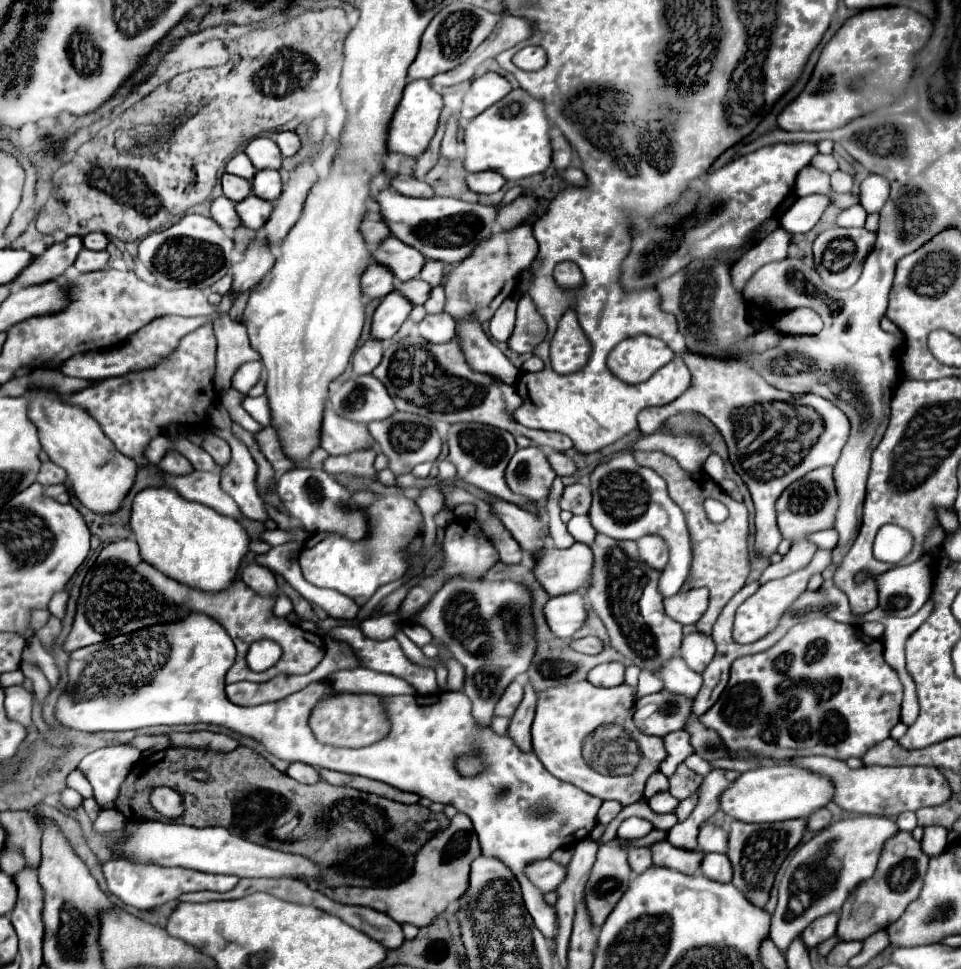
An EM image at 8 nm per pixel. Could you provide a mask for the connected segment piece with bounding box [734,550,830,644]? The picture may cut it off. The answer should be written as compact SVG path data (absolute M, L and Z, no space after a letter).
M818 550L812 558L812 562L798 570L798 572L792 572L790 576L784 576L784 578L778 578L778 580L770 580L766 584L762 584L758 588L756 594L752 594L736 612L736 620L734 620L734 640L740 642L740 644L748 644L748 642L754 642L754 640L760 640L762 636L766 636L768 632L772 632L780 620L780 616L784 614L784 610L790 606L790 602L794 602L800 592L806 590L806 584L810 580L812 574L816 572L822 572L826 566L830 564L830 550Z

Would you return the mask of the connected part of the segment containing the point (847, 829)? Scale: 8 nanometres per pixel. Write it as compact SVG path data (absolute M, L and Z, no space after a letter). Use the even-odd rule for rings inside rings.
M856 816L848 820L840 820L818 834L814 834L808 842L804 842L794 858L790 860L790 866L784 872L784 878L780 882L780 896L778 896L778 906L772 914L772 924L770 924L770 940L780 952L786 952L790 942L794 940L796 934L800 934L812 920L818 916L824 916L828 912L840 910L848 894L862 882L872 878L876 870L876 862L882 850L882 844L898 832L896 822L882 818L882 816ZM808 872L808 896L814 894L814 898L800 898L800 878L798 874ZM820 882L818 890L814 884Z

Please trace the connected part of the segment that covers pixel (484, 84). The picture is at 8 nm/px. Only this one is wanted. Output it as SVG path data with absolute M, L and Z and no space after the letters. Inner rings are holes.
M486 72L484 76L476 78L468 92L464 94L464 102L462 102L462 118L470 120L478 114L482 114L486 108L490 108L492 104L496 104L498 100L502 100L508 92L512 90L510 82L496 74L496 72Z

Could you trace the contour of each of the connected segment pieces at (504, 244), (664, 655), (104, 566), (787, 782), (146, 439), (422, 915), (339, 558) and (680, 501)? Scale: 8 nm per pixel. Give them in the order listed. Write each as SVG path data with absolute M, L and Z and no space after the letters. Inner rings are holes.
M520 224L512 230L502 230L492 234L490 238L484 238L468 258L452 266L452 270L446 274L444 280L444 292L446 292L446 306L444 310L460 318L468 312L476 312L478 320L490 320L496 308L512 294L518 276L530 266L530 260L538 252L538 242L532 236L532 228L528 224Z
M596 534L590 550L594 554L594 566L590 572L588 600L608 630L610 646L628 658L634 666L658 674L666 662L678 656L684 636L682 624L668 618L664 612L662 598L656 588L660 572L648 570L648 566L640 562L636 542L622 542L604 534Z
M118 540L112 544L106 544L98 556L98 562L88 570L82 592L78 598L78 612L74 618L74 626L70 636L64 642L64 648L68 652L76 648L84 648L88 644L104 642L108 638L114 638L118 634L130 634L142 628L150 628L154 624L168 624L184 620L192 612L204 612L208 616L214 616L228 636L236 644L236 662L230 668L230 674L226 676L226 684L250 680L250 682L268 682L278 674L258 674L252 672L246 664L246 652L252 642L274 638L276 644L280 644L284 652L284 674L308 674L312 668L316 668L326 652L324 640L316 633L303 631L300 626L292 624L286 618L276 618L274 608L276 598L264 598L250 590L242 580L236 580L230 590L208 594L202 590L188 588L180 582L174 582L172 578L166 578L162 572L156 572L148 562L144 562L138 554L138 544L128 540Z
M760 766L738 776L722 794L720 810L740 822L780 822L792 818L808 818L814 810L824 808L832 798L832 784L818 774L808 774L798 766Z
M212 322L180 338L176 350L168 354L160 364L124 376L104 378L92 382L88 388L64 396L62 400L72 406L80 406L96 418L102 432L116 444L120 452L132 458L136 464L146 466L148 444L164 434L168 426L200 426L208 418L208 406L218 398L214 388L216 372L216 336Z
M456 814L446 830L436 832L416 854L412 874L402 882L386 888L326 888L324 894L340 904L368 906L388 914L398 924L414 924L418 928L428 926L432 918L442 914L450 902L460 898L468 886L468 870L472 860L480 856L478 838L474 840L474 828L466 814Z
M340 476L336 480L340 480L340 484L346 484L348 490L352 492L356 492L358 488L368 488L370 492L382 494L378 502L366 508L370 522L370 538L360 544L352 544L342 536L330 532L311 533L300 552L299 564L304 578L309 583L316 584L320 588L338 590L354 598L358 606L364 606L380 586L400 580L404 576L406 546L410 544L410 538L414 538L420 532L422 514L414 504L414 500L406 500L398 488L384 488L380 482L364 482L352 476Z
M658 450L634 452L634 460L640 466L656 470L666 480L670 496L676 498L676 504L684 510L688 532L690 532L690 544L692 544L692 572L690 572L690 578L686 580L686 584L682 586L682 590L692 590L692 588L700 588L700 586L706 586L710 590L710 606L708 606L706 614L702 616L702 620L696 622L696 630L700 634L712 634L712 626L718 620L722 608L728 604L728 600L736 592L742 590L742 586L746 584L746 578L748 578L748 574L744 574L744 568L750 568L748 510L742 502L732 500L718 486L704 488L698 480L692 478L692 474L688 474L684 468L680 468L680 464L672 456L668 456L664 452L658 452ZM706 498L716 498L728 506L730 516L722 524L714 524L706 518L704 506L702 506Z

